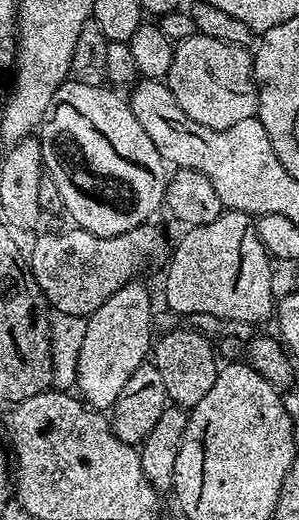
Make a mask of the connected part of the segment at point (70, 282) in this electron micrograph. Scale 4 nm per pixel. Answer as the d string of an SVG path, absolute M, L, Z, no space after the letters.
M154 224L137 226L120 236L107 238L89 234L86 230L70 228L67 234L40 235L35 240L34 247L28 250L28 261L36 284L40 284L42 295L57 313L86 318L94 314L96 308L100 308L100 304L108 301L118 290L131 285L137 279L134 277L149 264L150 258L156 257L165 246L166 238L154 227Z

